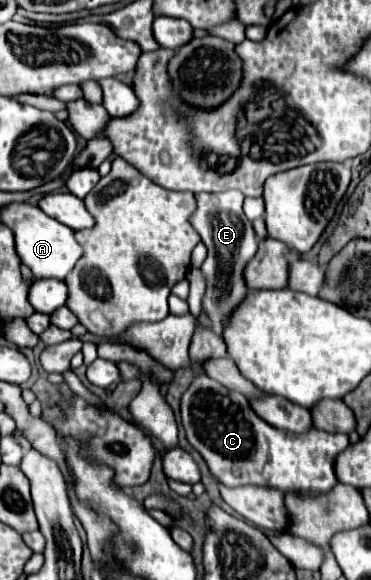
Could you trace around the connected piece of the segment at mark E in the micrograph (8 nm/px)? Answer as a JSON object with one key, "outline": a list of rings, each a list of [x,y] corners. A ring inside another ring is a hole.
{"outline":[[[222,191],[222,193],[196,193],[196,211],[190,219],[202,243],[208,247],[208,257],[202,263],[200,271],[206,279],[206,293],[202,297],[202,311],[210,319],[212,331],[222,337],[224,327],[238,305],[246,299],[248,287],[244,281],[246,263],[258,251],[258,237],[254,233],[252,223],[246,219],[242,211],[244,195],[238,191]]]}

